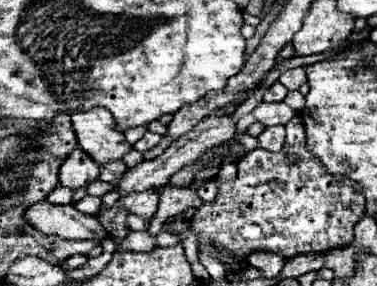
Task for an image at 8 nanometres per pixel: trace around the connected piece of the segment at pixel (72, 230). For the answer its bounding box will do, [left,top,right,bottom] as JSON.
[24,199,108,241]

